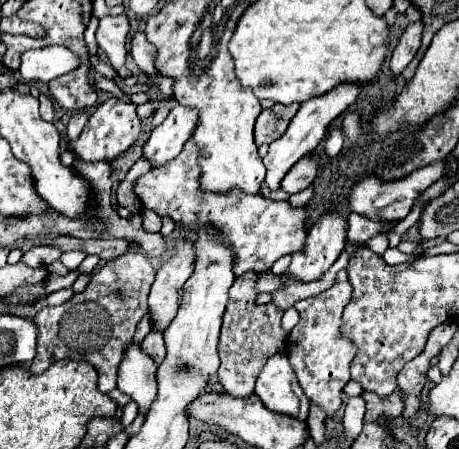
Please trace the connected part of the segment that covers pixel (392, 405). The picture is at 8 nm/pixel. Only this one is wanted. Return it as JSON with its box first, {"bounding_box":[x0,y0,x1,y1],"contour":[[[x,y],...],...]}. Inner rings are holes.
{"bounding_box":[363,389,405,421],"contour":[[[395,389],[387,397],[379,397],[377,393],[365,391],[363,399],[367,403],[365,421],[379,421],[383,417],[399,417],[405,409],[405,395],[401,389]]]}

